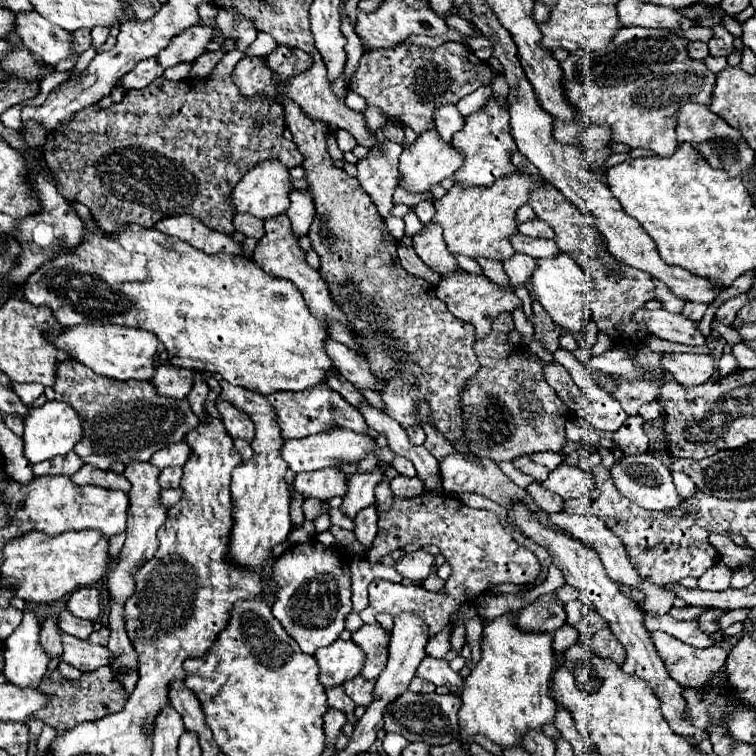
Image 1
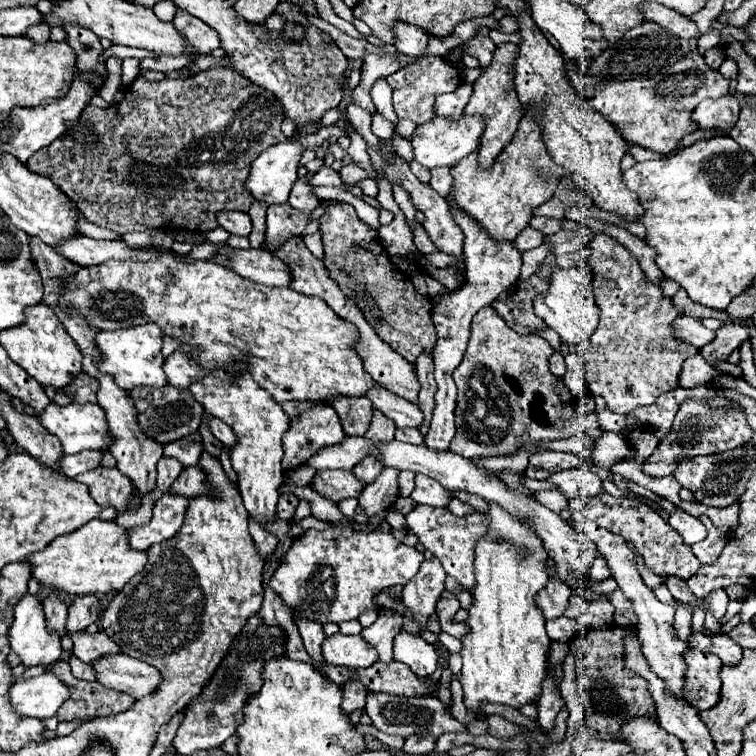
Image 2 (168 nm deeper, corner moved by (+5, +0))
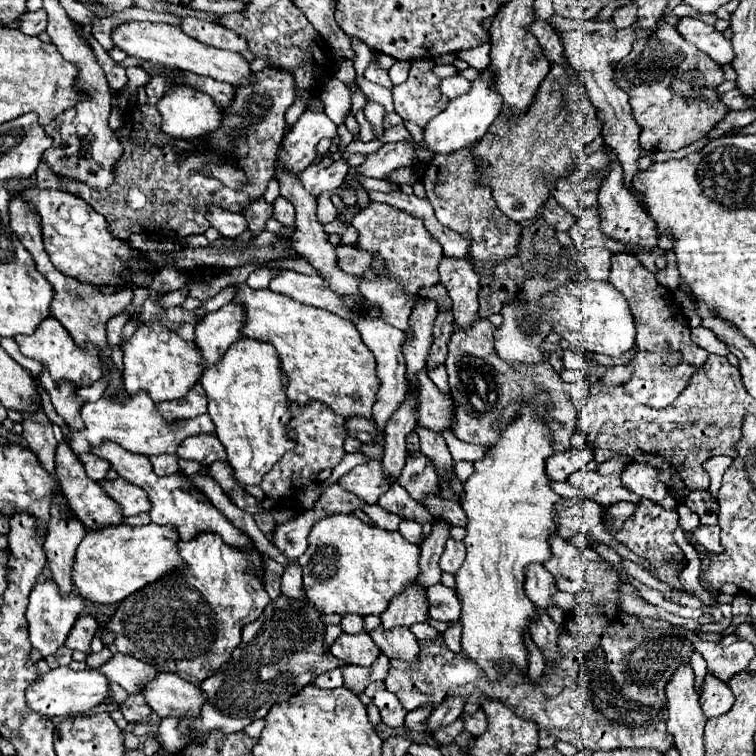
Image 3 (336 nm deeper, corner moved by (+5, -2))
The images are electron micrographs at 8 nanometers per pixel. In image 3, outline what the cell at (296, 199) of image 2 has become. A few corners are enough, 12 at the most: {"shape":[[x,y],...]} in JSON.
{"shape":[[337,160],[329,168],[311,164],[299,174],[309,194],[335,192],[349,166]]}

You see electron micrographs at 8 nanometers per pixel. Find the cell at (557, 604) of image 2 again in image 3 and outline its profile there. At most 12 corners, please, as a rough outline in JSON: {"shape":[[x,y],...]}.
{"shape":[[543,564],[529,566],[525,594],[543,610],[553,606],[555,578]]}

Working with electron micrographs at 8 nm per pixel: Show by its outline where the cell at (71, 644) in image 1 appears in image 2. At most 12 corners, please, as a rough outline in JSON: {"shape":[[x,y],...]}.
{"shape":[[127,654],[93,664],[99,684],[135,698],[157,692],[161,672]]}

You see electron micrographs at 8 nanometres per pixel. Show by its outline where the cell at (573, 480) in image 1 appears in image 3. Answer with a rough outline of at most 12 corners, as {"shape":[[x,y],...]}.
{"shape":[[577,470],[567,482],[601,506],[621,500],[635,504],[639,496],[619,476]]}

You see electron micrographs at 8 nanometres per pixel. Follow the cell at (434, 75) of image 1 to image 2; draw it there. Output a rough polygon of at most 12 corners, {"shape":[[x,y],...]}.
{"shape":[[421,56],[387,82],[395,114],[425,124],[435,98],[463,82],[441,56]]}

